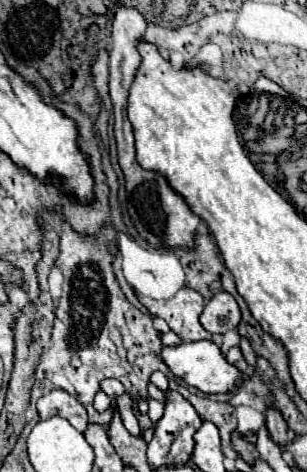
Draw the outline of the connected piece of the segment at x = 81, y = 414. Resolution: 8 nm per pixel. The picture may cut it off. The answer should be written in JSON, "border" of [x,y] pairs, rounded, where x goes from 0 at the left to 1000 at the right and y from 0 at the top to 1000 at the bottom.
{"border":[[[176,824],[150,837],[137,837],[117,854],[117,867],[124,867],[124,879],[137,892],[150,892],[176,879],[195,879],[261,917],[274,917],[287,905],[280,867],[248,850],[248,841],[235,841],[228,833],[208,833],[202,824]]]}

